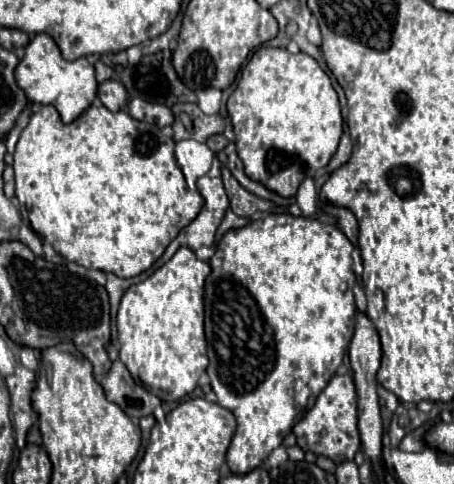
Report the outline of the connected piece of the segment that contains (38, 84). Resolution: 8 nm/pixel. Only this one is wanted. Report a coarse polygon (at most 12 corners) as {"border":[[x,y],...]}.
{"border":[[35,35],[17,65],[29,101],[63,123],[95,101],[95,67]]}

